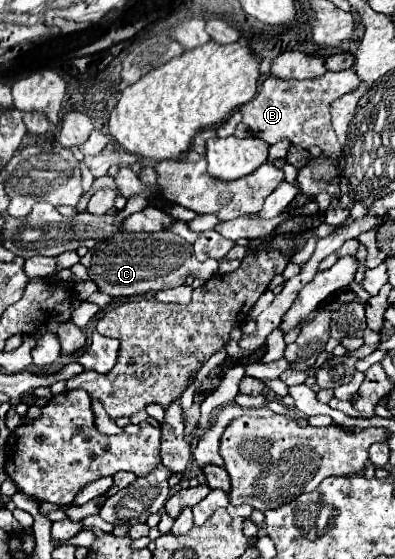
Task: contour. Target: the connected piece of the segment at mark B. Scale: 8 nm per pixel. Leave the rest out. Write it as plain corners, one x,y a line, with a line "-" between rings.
345,69
345,71
327,71
325,75
317,77
317,79
279,79
269,75
257,95
245,103
239,111
243,115
243,123
249,127
249,131
259,137
265,139
269,145
277,143
279,139
287,137
291,143
309,149
311,145
319,145
321,151
325,155
331,155
333,159
339,155
341,145
335,137
333,125
331,125
331,113
329,113
329,103
335,101
337,97
341,97
345,91
353,91
359,85
359,77
355,75
353,69

